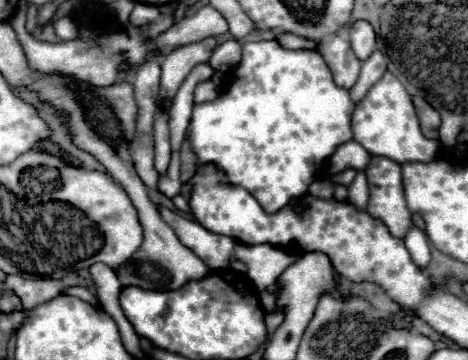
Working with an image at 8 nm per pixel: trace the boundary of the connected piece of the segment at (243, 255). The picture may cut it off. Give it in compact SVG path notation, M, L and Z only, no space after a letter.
M238 244L234 250L234 258L242 260L248 266L248 278L256 284L260 292L264 292L266 286L270 288L284 272L284 268L290 266L298 256L270 244Z

